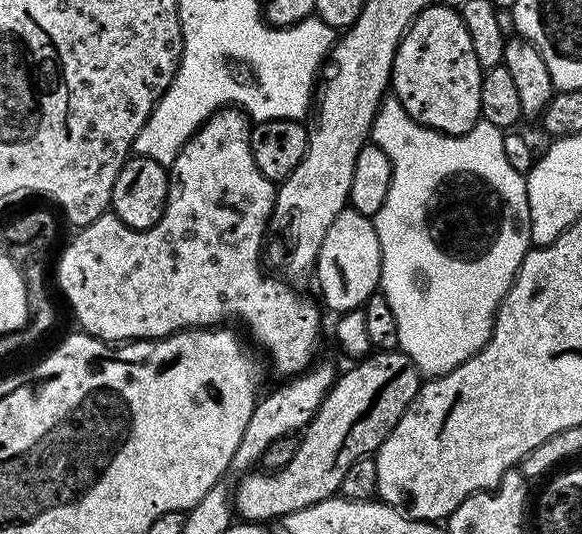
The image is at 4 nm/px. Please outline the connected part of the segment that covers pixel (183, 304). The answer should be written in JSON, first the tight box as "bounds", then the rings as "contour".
{"bounds":[58,105,322,377],"contour":[[[231,105],[223,107],[208,121],[202,123],[202,127],[189,139],[180,149],[176,157],[174,166],[169,168],[170,188],[168,189],[168,201],[160,221],[152,225],[147,231],[137,231],[124,221],[120,221],[112,213],[107,213],[92,221],[77,232],[78,236],[67,245],[62,251],[62,256],[58,259],[58,287],[62,290],[64,298],[70,302],[70,307],[74,310],[74,315],[78,318],[78,323],[83,332],[87,335],[94,335],[97,339],[107,341],[133,341],[135,339],[162,339],[165,335],[174,335],[178,331],[189,331],[195,327],[216,327],[229,324],[229,319],[242,319],[244,326],[250,330],[250,335],[263,347],[270,351],[270,363],[274,366],[274,371],[278,377],[293,377],[301,375],[307,371],[315,362],[314,354],[318,351],[318,338],[322,335],[322,315],[319,304],[309,299],[306,295],[297,295],[289,282],[281,278],[273,279],[270,275],[262,272],[264,267],[264,244],[268,239],[268,228],[270,217],[274,213],[274,197],[276,185],[260,169],[256,169],[256,161],[252,157],[250,148],[250,129],[252,123],[245,111]]]}

